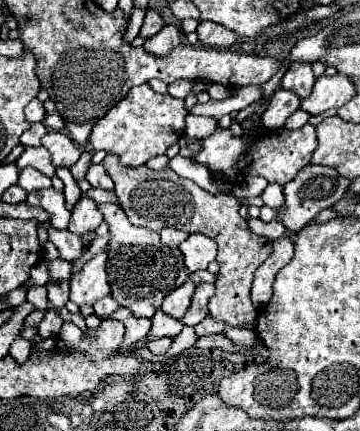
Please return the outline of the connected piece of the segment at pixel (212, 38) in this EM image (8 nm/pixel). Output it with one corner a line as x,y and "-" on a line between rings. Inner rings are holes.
201,21
197,27
197,33
199,33
199,43
205,47
225,49
237,41
237,35
233,31
225,29
219,23
213,23
213,21

